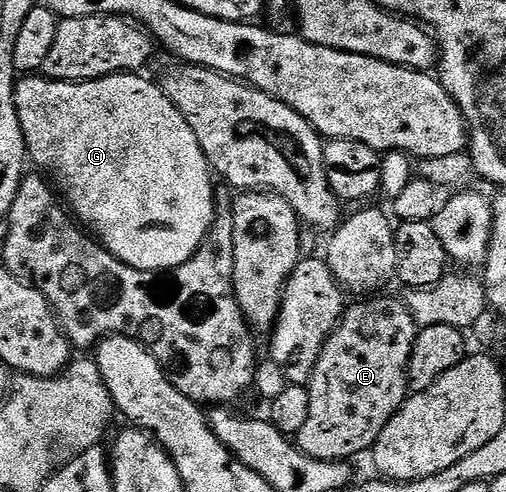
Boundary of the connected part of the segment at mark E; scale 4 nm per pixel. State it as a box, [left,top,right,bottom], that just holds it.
[295,296,419,461]

